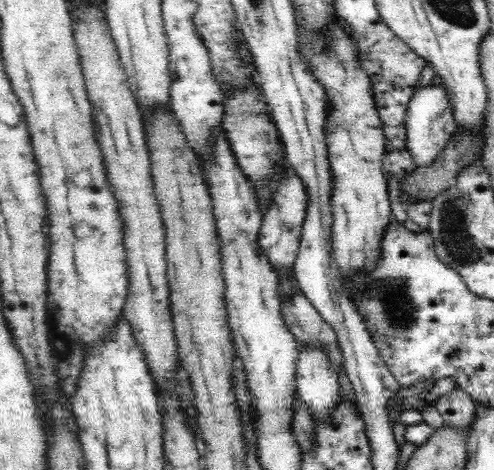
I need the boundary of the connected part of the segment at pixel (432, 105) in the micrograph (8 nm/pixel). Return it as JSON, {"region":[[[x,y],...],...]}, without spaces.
{"region":[[[442,85],[422,87],[412,95],[405,114],[406,146],[410,162],[417,168],[429,166],[444,150],[446,143],[457,132],[453,108]]]}

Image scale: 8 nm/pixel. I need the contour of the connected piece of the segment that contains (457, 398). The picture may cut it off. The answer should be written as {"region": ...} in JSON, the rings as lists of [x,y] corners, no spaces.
{"region":[[[455,388],[448,394],[434,402],[438,412],[442,415],[444,425],[464,427],[470,425],[475,412],[473,398],[461,388]]]}

